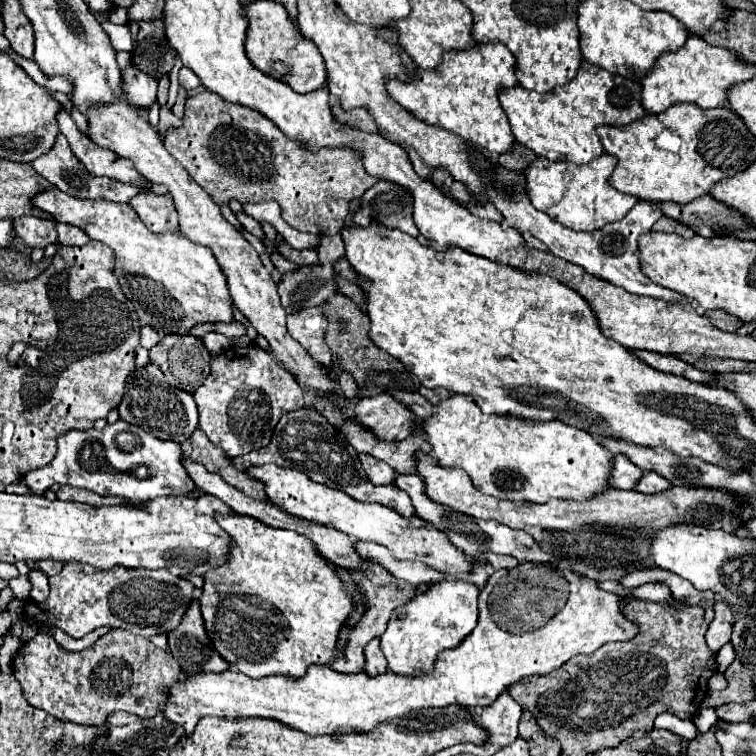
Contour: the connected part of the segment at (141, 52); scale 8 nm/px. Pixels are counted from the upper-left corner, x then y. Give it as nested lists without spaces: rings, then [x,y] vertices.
[[[153,19],[149,23],[141,21],[139,35],[131,51],[131,63],[157,81],[161,77],[169,77],[175,63],[175,55],[169,55],[165,45],[167,41],[163,35],[163,23],[159,19]]]

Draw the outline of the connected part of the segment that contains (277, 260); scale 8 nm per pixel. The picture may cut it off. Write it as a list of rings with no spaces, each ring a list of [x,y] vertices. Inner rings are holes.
[[[273,251],[273,253],[271,253],[271,261],[273,261],[273,265],[277,267],[277,271],[279,271],[279,273],[287,273],[287,271],[293,271],[293,269],[295,269],[295,265],[293,265],[291,261],[283,259],[277,251]]]

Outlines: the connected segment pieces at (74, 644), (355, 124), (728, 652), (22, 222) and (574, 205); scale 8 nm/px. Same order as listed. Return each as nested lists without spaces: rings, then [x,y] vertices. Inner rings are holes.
[[[99,627],[99,629],[87,633],[87,635],[81,637],[81,639],[73,639],[73,637],[69,637],[67,633],[63,633],[61,629],[51,629],[51,635],[53,635],[53,639],[55,639],[63,649],[67,649],[67,651],[81,651],[81,649],[91,647],[91,645],[93,645],[99,637],[103,637],[107,631],[111,631],[111,627]]]
[[[333,97],[331,101],[331,111],[333,111],[333,117],[343,123],[343,125],[349,125],[353,129],[363,129],[363,131],[371,131],[371,133],[379,133],[379,127],[373,123],[373,117],[365,111],[365,109],[351,109],[351,111],[345,111],[339,101]]]
[[[727,643],[723,649],[719,649],[717,651],[717,667],[719,667],[719,671],[723,673],[731,663],[733,663],[733,647],[731,647],[731,643]]]
[[[23,215],[13,221],[17,235],[29,245],[29,247],[41,247],[45,249],[51,243],[57,243],[57,231],[55,223],[41,217]]]
[[[613,155],[595,157],[591,163],[575,165],[571,161],[549,161],[537,157],[525,171],[525,191],[533,207],[551,215],[563,227],[573,231],[597,231],[607,223],[623,219],[637,203],[633,195],[625,195],[609,185],[609,175],[615,169]]]

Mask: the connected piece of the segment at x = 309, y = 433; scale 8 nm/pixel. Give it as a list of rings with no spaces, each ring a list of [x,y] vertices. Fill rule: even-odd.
[[[299,409],[299,411],[291,411],[291,413],[283,415],[283,417],[279,419],[279,423],[277,423],[277,427],[275,427],[275,433],[273,433],[273,439],[271,439],[271,443],[269,443],[267,447],[261,447],[261,449],[251,451],[251,453],[247,453],[247,455],[243,455],[243,457],[237,457],[237,459],[233,459],[231,463],[233,463],[239,471],[247,471],[247,469],[253,467],[253,465],[265,465],[265,463],[275,463],[275,465],[281,465],[281,467],[291,467],[291,469],[309,473],[307,477],[309,477],[311,481],[323,483],[323,485],[327,485],[327,487],[331,487],[331,489],[339,489],[339,491],[347,493],[349,497],[357,499],[357,501],[361,501],[361,503],[379,503],[379,505],[385,505],[385,507],[397,511],[399,515],[405,515],[407,519],[413,517],[413,513],[415,513],[415,509],[413,509],[413,505],[411,505],[411,499],[409,499],[399,487],[395,487],[395,485],[375,487],[375,485],[367,479],[367,475],[365,475],[365,471],[363,471],[363,467],[361,467],[361,463],[359,463],[359,459],[357,459],[357,453],[355,453],[355,449],[351,447],[351,443],[347,443],[347,439],[345,439],[323,415],[319,415],[315,409]]]

